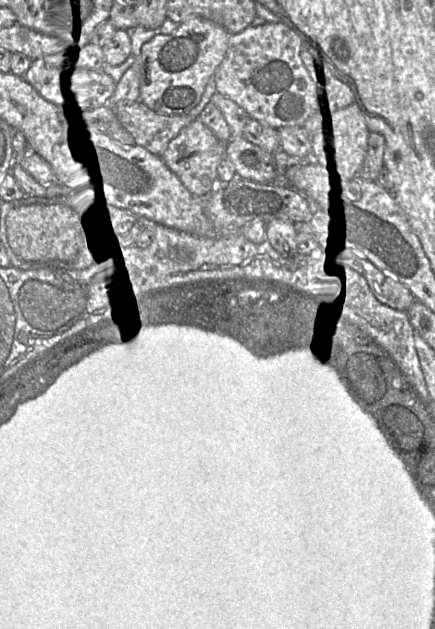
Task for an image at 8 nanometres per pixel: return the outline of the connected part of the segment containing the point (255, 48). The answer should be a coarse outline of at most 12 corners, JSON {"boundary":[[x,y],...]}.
{"boundary":[[231,34],[217,92],[274,129],[308,118],[302,38]]}

